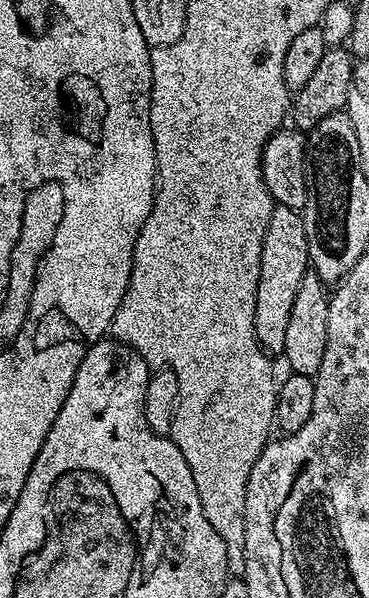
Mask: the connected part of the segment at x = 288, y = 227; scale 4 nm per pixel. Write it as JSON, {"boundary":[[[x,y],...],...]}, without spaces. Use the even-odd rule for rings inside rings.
{"boundary":[[[273,206],[262,241],[260,280],[254,305],[254,329],[261,347],[269,356],[283,356],[286,345],[286,324],[290,321],[290,308],[302,277],[310,270],[306,229],[303,214],[289,207]]]}

